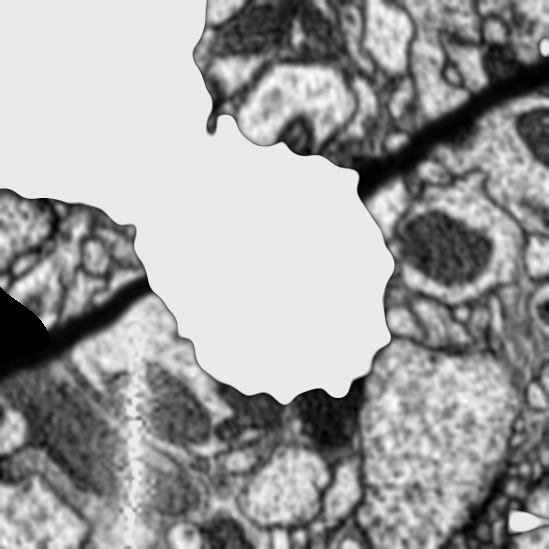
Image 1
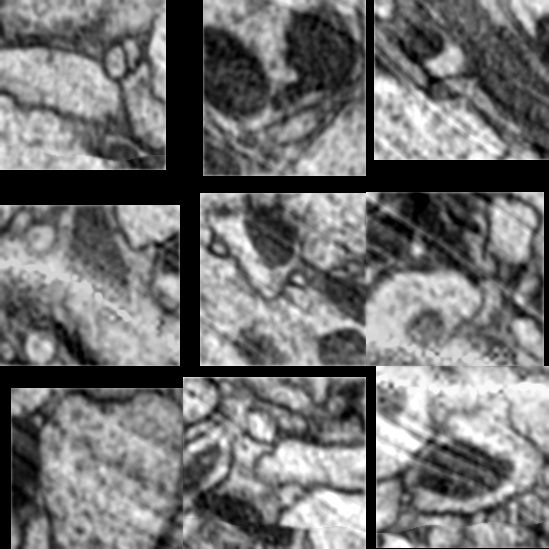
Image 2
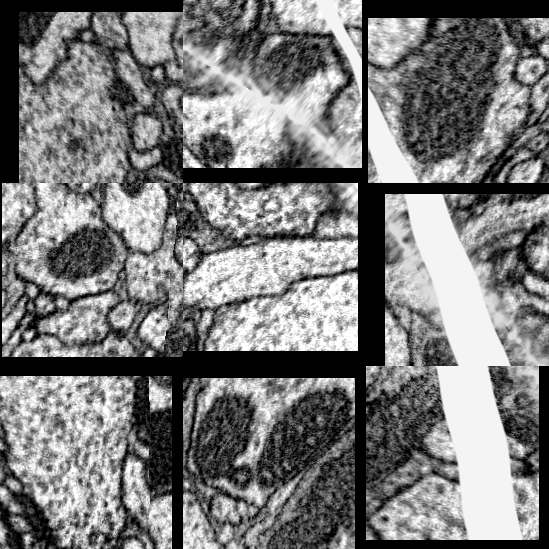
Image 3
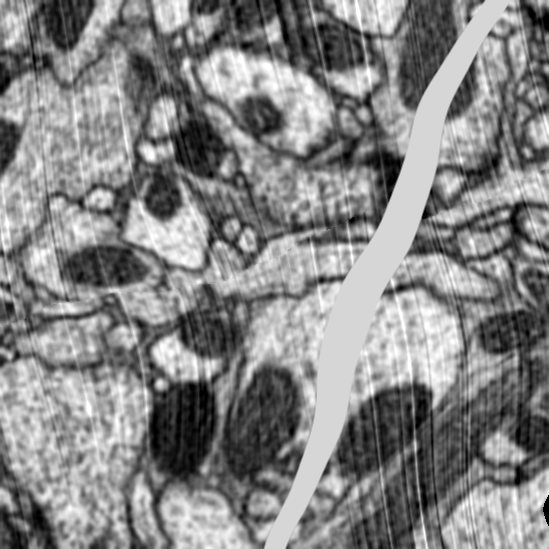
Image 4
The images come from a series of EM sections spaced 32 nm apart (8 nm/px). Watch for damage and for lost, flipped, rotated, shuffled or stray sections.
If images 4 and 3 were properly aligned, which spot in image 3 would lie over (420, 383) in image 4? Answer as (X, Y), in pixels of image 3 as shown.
(342, 386)

